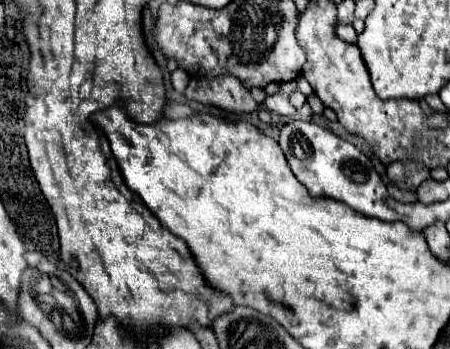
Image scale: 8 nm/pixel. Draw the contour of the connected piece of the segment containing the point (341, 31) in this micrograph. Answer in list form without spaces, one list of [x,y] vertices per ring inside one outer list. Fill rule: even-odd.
[[[337,24],[335,31],[342,40],[351,44],[357,43],[358,34],[352,25]]]

